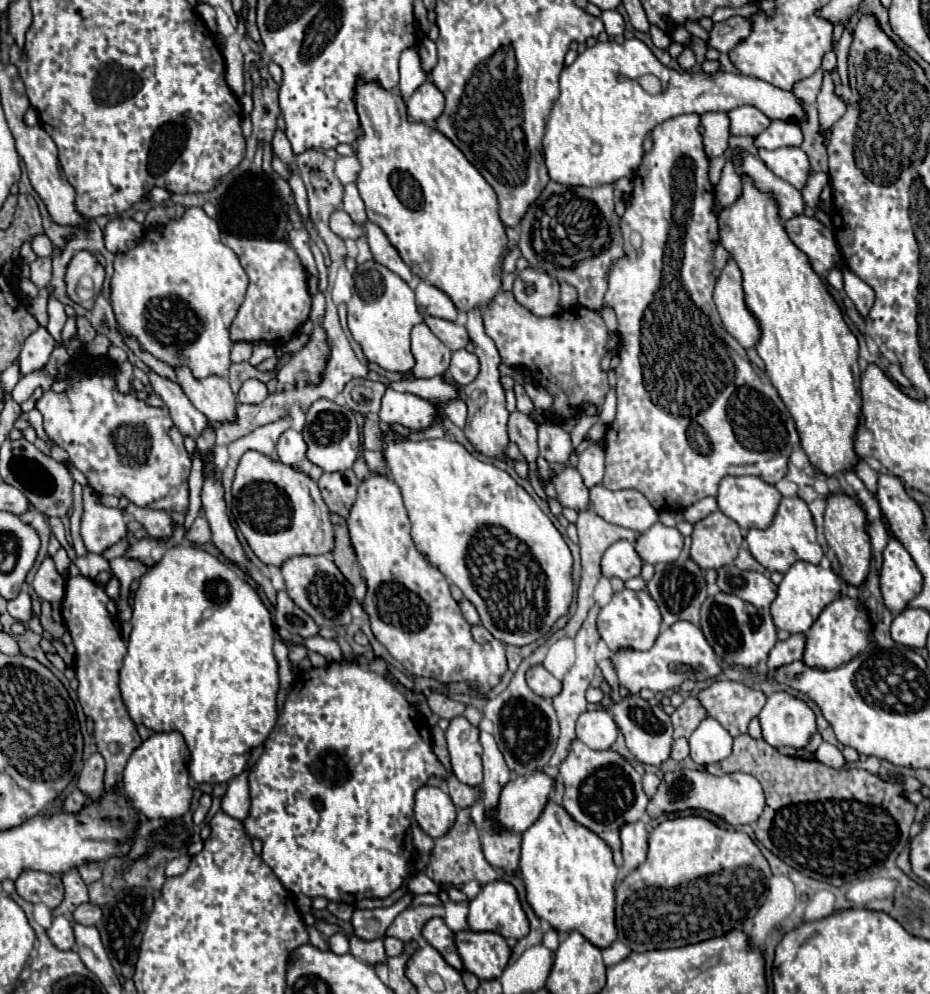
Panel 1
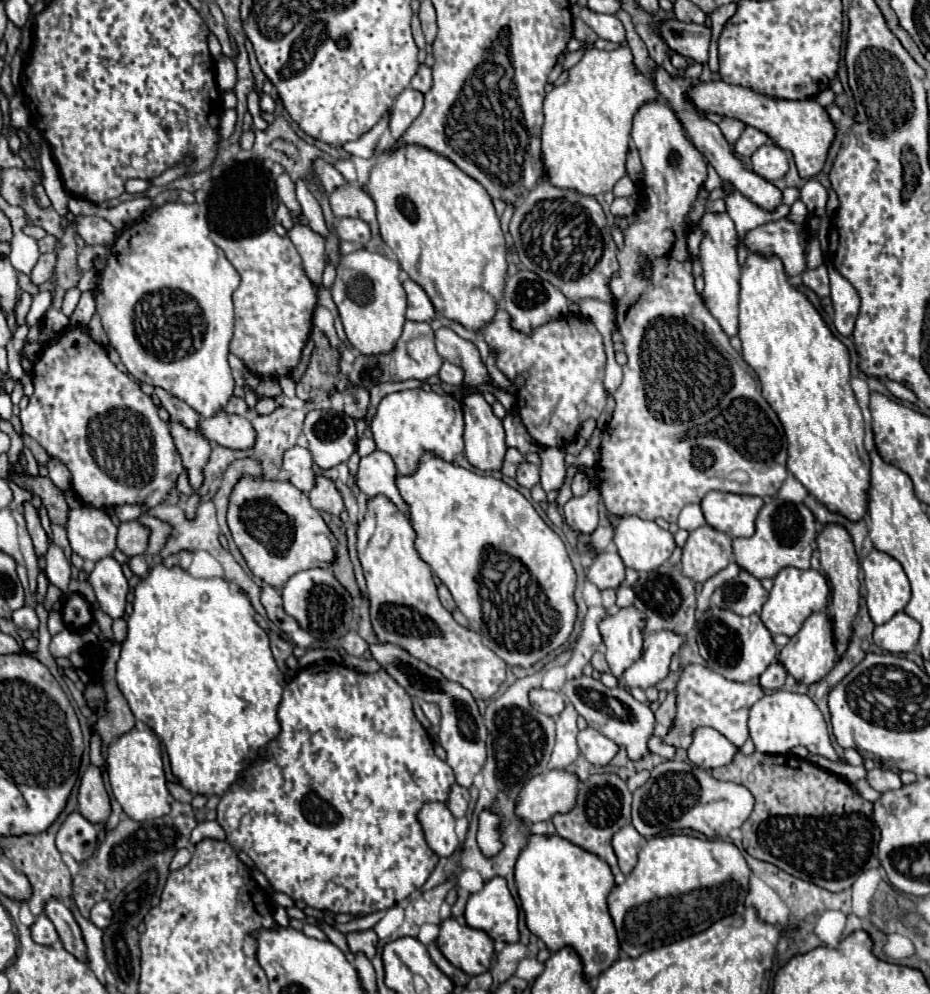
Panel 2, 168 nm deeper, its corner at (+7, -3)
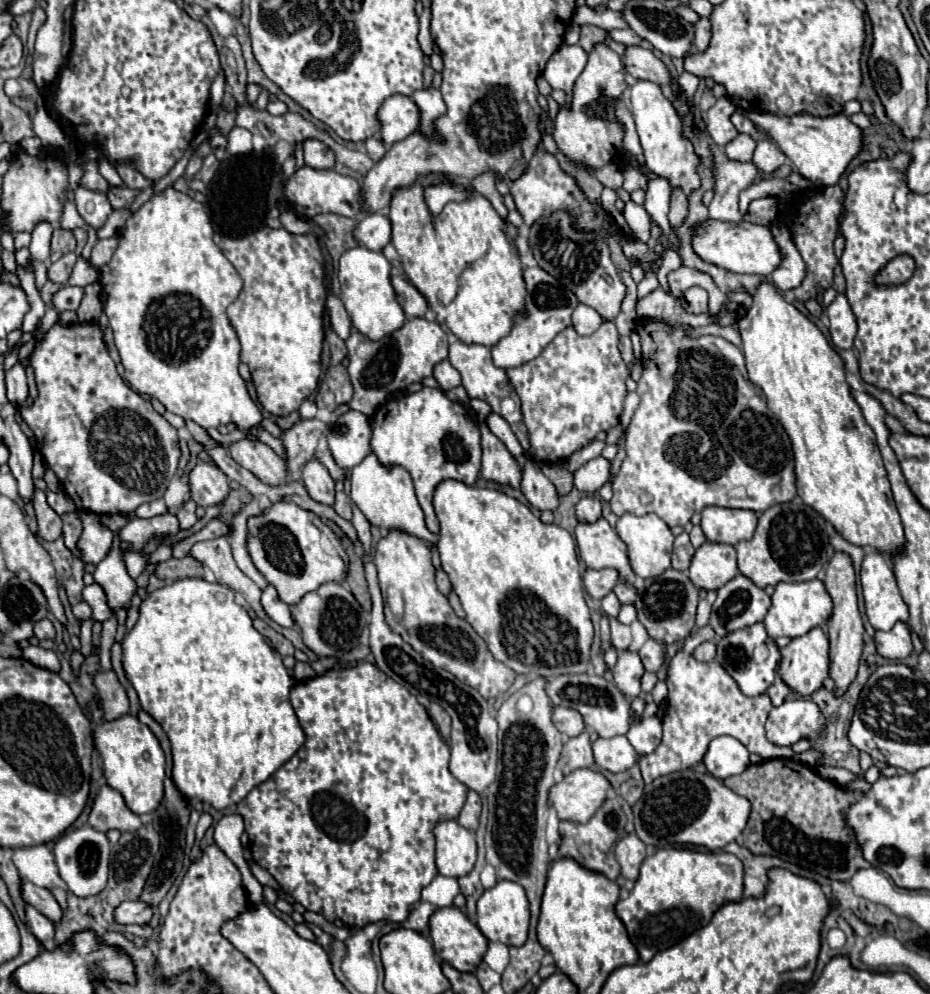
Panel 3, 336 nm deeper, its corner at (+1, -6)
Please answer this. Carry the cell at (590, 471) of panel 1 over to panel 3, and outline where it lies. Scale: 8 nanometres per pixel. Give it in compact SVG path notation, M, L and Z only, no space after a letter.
M584 496L576 504L576 516L582 522L596 522L600 518L600 512L602 512L602 506L596 496Z

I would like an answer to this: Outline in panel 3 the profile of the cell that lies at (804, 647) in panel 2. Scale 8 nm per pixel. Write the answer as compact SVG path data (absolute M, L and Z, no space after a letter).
M812 628L812 632L794 638L780 652L784 652L784 662L780 660L778 674L798 694L810 696L828 678L828 636L822 628Z

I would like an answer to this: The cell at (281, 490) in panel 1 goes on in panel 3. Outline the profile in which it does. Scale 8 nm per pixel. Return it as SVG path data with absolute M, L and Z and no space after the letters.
M288 500L274 502L268 512L248 518L248 554L286 604L296 604L306 592L316 590L324 582L346 578L346 552L336 534L314 512Z

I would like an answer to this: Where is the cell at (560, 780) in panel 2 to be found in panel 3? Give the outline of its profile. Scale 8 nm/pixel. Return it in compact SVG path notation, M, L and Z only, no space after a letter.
M580 768L562 778L548 790L548 804L560 820L588 822L596 808L604 802L610 784L600 772Z

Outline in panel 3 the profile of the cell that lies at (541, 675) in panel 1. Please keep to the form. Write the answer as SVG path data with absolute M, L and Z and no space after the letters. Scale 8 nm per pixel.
M552 708L552 722L566 736L578 736L584 730L582 716L574 708Z

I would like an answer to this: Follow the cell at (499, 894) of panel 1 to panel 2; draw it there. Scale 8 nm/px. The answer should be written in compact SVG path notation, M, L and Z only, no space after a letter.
M494 877L478 893L472 893L464 917L470 927L486 931L494 941L516 943L520 939L518 905L504 877Z

